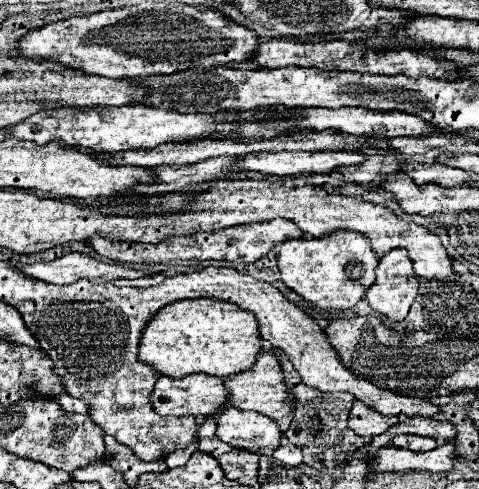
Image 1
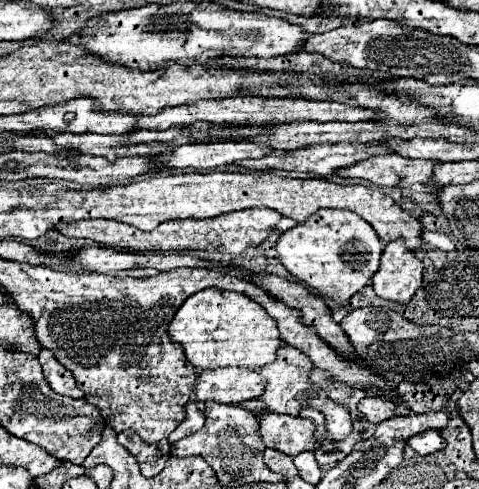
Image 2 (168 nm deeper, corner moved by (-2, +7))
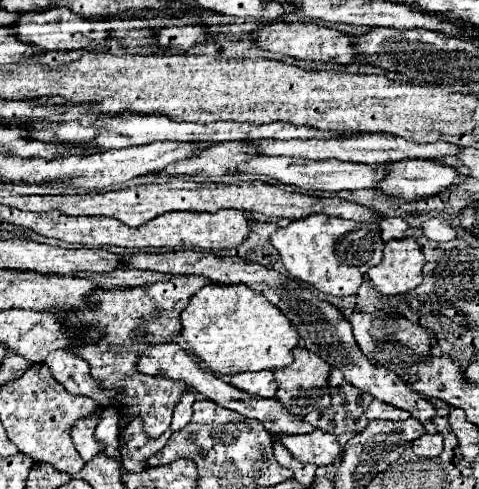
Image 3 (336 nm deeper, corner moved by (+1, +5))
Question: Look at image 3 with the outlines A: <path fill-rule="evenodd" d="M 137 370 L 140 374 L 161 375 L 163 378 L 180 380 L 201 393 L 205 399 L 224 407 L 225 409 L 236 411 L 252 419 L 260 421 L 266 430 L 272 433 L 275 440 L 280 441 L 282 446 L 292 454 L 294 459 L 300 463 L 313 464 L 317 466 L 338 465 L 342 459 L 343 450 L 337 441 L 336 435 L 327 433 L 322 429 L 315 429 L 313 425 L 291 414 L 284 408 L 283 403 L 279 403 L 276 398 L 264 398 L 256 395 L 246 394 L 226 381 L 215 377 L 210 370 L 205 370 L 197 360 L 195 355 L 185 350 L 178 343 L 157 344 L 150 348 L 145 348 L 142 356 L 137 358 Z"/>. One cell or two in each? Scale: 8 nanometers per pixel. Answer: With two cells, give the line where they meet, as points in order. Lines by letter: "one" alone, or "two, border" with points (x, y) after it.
A: two, border (314, 429), (307, 433), (276, 434), (274, 436)

